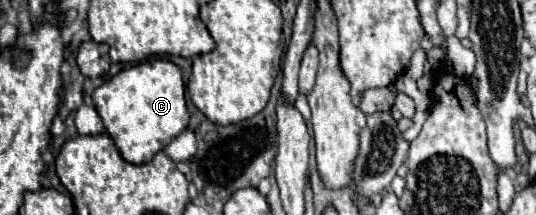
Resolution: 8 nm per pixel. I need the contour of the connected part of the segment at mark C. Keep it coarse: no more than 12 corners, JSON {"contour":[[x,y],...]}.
{"contour":[[124,67],[92,93],[122,157],[150,161],[188,127],[182,71]]}

